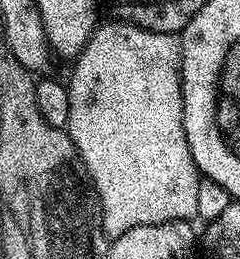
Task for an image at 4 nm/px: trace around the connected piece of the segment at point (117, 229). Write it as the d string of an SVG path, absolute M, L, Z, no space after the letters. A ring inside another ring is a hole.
M124 20L102 21L89 42L77 55L73 66L73 79L68 79L69 99L71 100L71 112L69 113L69 125L67 133L72 138L79 156L89 173L89 179L97 190L101 201L101 215L103 216L103 228L110 239L115 239L123 232L127 232L132 226L146 226L147 224L163 224L164 222L179 222L189 220L196 215L195 191L199 189L199 175L197 165L187 144L185 135L185 121L183 120L183 100L181 99L181 40L176 34L156 34Z

